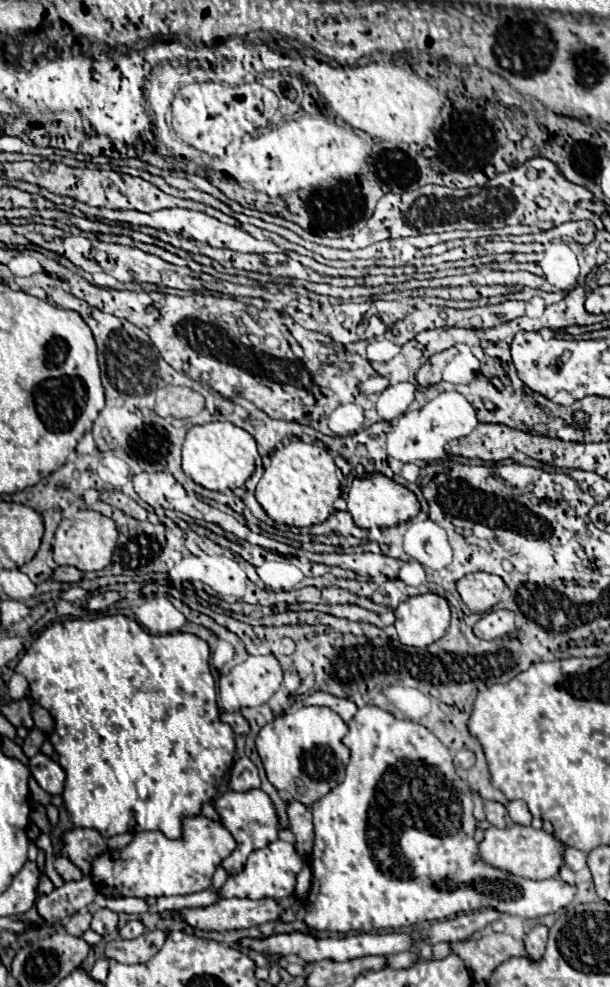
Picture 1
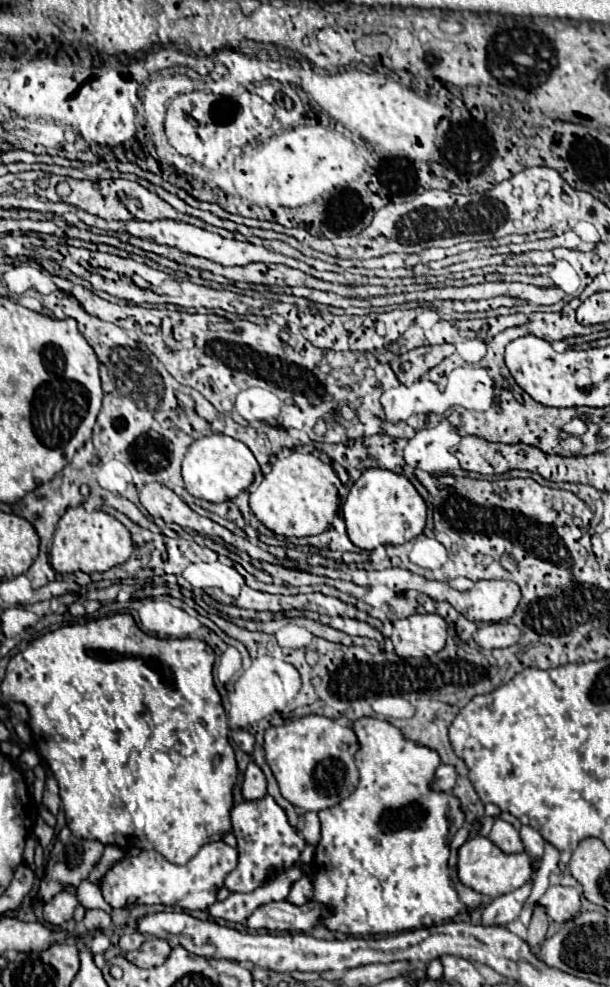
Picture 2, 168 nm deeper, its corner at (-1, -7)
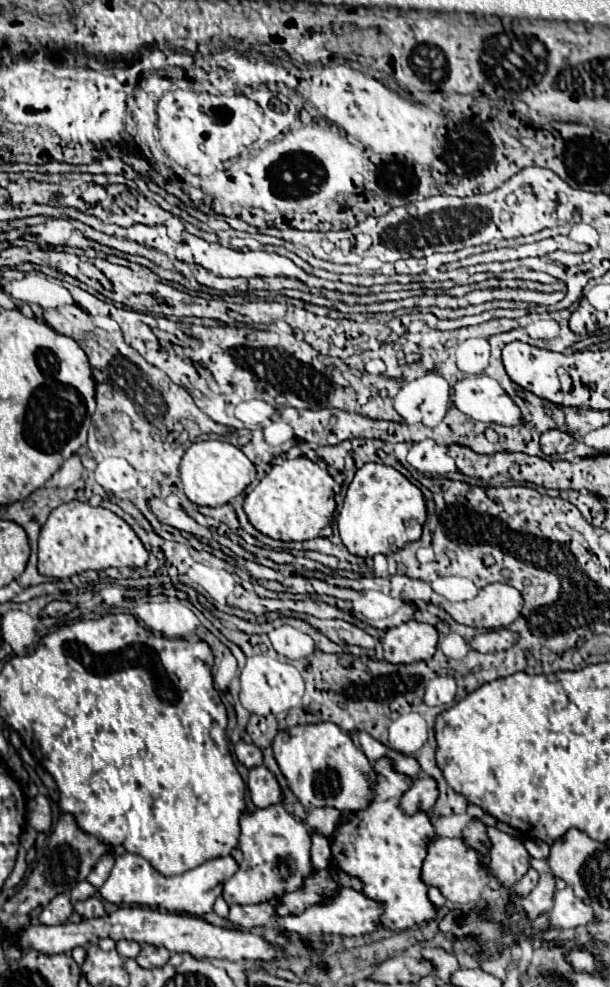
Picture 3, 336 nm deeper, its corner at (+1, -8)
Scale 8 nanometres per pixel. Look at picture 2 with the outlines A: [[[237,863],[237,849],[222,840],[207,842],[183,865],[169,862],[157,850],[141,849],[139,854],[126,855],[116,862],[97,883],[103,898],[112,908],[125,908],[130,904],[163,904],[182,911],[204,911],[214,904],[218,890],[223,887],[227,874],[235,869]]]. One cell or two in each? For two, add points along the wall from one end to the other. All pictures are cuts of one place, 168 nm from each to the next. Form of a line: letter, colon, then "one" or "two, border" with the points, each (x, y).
A: one

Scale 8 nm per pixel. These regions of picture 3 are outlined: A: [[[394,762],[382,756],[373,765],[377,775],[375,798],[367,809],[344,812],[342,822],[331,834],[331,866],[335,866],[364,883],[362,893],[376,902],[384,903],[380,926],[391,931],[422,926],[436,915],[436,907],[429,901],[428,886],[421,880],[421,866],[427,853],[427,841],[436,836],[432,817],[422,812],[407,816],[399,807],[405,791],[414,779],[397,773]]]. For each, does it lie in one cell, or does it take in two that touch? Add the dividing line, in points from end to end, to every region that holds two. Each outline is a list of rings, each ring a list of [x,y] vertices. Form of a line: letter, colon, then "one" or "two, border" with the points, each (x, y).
A: one

